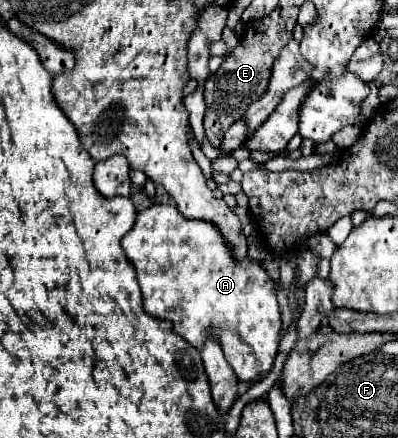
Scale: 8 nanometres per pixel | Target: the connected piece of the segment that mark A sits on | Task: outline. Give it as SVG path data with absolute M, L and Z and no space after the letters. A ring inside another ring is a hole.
M152 205L138 213L134 227L122 237L122 249L136 267L146 311L152 311L152 315L158 319L172 321L174 331L196 349L200 349L210 337L208 333L212 333L220 341L224 357L240 381L254 381L272 369L282 331L276 285L258 261L252 261L250 257L236 261L232 255L232 245L226 243L224 235L214 223L186 219L174 205Z

